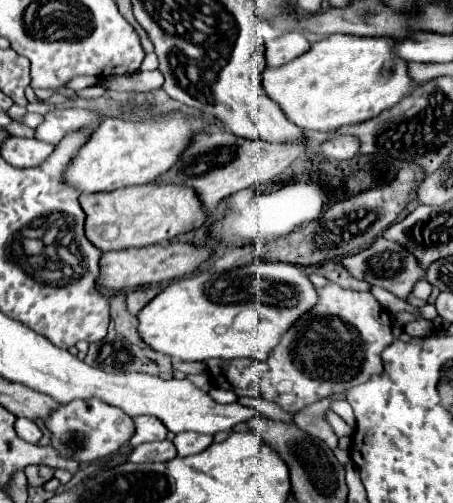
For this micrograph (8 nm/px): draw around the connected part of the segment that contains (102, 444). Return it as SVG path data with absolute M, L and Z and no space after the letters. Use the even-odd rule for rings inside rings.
M98 398L74 400L60 406L50 414L46 428L52 432L50 446L66 458L74 458L78 462L92 462L96 458L104 458L118 452L118 448L128 442L134 432L134 424L128 414L124 414L116 406L100 402Z

